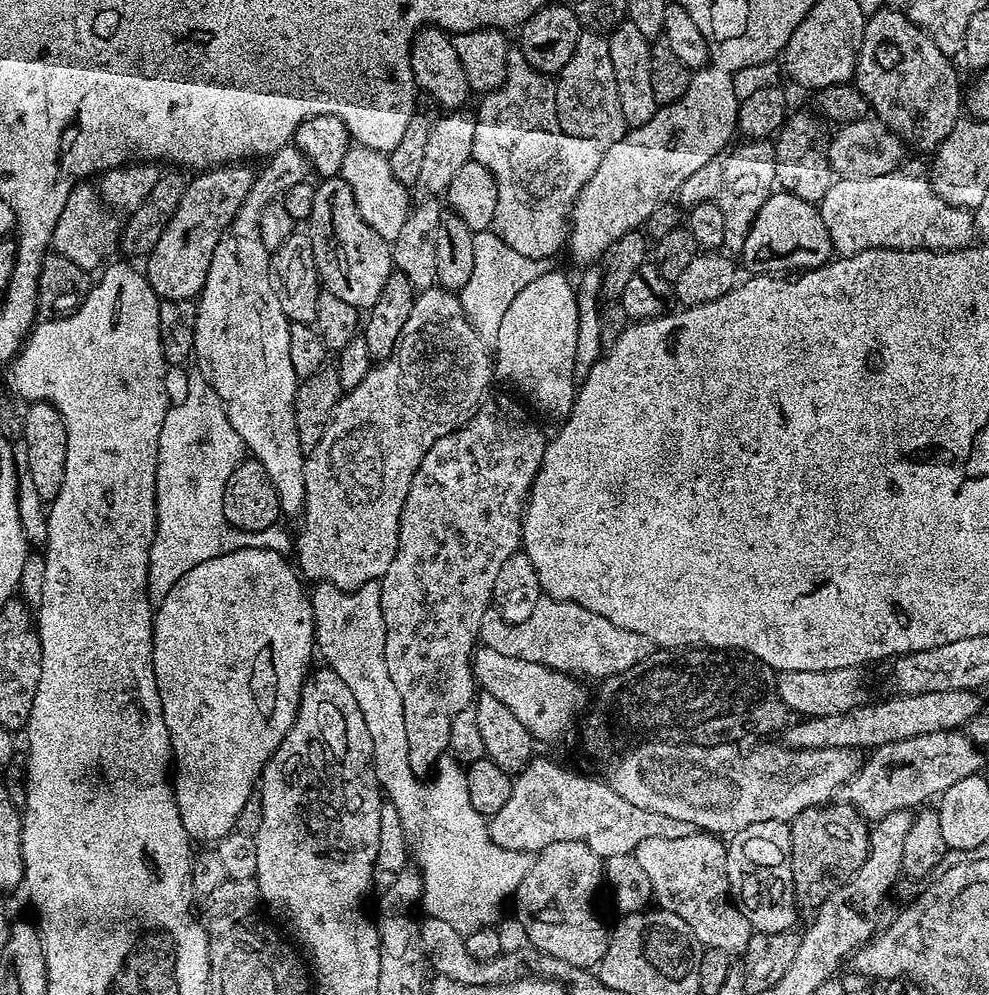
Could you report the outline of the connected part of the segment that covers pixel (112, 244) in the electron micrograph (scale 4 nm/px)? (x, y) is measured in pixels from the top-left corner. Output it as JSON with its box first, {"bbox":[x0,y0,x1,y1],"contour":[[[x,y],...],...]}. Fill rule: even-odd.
{"bbox":[51,183,122,270],"contour":[[[91,183],[77,184],[70,198],[66,198],[66,206],[62,206],[62,218],[58,218],[58,226],[54,226],[51,247],[55,255],[68,258],[70,262],[74,262],[74,266],[85,270],[93,270],[92,268],[96,267],[99,269],[109,259],[107,256],[112,251],[115,253],[118,248],[122,224],[115,218],[117,219]]]}

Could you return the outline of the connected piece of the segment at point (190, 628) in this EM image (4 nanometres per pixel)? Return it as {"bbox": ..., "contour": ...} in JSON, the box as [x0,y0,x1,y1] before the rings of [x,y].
{"bbox":[152,548,316,842],"contour":[[[237,548],[235,552],[210,558],[210,562],[202,562],[202,566],[194,566],[194,570],[186,570],[186,574],[182,574],[182,578],[174,582],[174,590],[170,590],[170,594],[166,594],[166,598],[155,609],[152,621],[152,665],[156,671],[156,685],[162,702],[166,730],[170,734],[178,814],[182,818],[182,826],[186,826],[186,834],[193,841],[215,842],[235,829],[238,814],[242,811],[242,806],[246,806],[246,798],[250,798],[257,791],[265,762],[272,757],[274,750],[278,750],[282,738],[286,738],[296,720],[300,691],[310,672],[308,663],[311,662],[312,656],[314,660],[316,628],[312,624],[312,602],[309,593],[306,588],[304,592],[303,586],[300,585],[301,577],[297,569],[289,564],[272,548]]]}

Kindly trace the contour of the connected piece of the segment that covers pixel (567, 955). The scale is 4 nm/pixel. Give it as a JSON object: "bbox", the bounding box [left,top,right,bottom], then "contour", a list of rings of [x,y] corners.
{"bbox":[514,842,609,969],"contour":[[[552,842],[541,852],[535,853],[526,878],[517,886],[514,893],[516,900],[516,920],[524,931],[524,936],[540,951],[550,958],[558,958],[575,968],[595,969],[608,949],[609,929],[604,929],[602,921],[592,909],[592,899],[596,891],[602,888],[604,879],[604,860],[590,846],[582,842]]]}

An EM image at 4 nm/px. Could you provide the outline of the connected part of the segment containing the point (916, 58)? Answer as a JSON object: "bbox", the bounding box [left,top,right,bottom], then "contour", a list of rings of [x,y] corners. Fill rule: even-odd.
{"bbox":[854,8,962,154],"contour":[[[879,8],[864,21],[854,85],[868,100],[869,109],[874,113],[875,119],[900,137],[909,149],[917,148],[920,152],[932,154],[962,116],[960,76],[952,64],[955,63],[950,57],[942,54],[942,50],[938,50],[932,39],[921,28],[914,26],[912,19],[903,11]]]}

